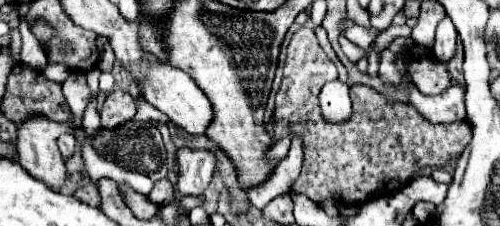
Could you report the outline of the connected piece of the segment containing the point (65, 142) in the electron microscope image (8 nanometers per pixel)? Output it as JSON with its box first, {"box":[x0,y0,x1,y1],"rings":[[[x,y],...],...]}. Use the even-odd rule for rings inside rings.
{"box":[58,135,76,161],"rings":[[[62,135],[58,137],[58,147],[60,147],[60,153],[62,153],[62,159],[68,161],[72,155],[74,155],[74,149],[76,149],[76,139],[72,135]]]}

